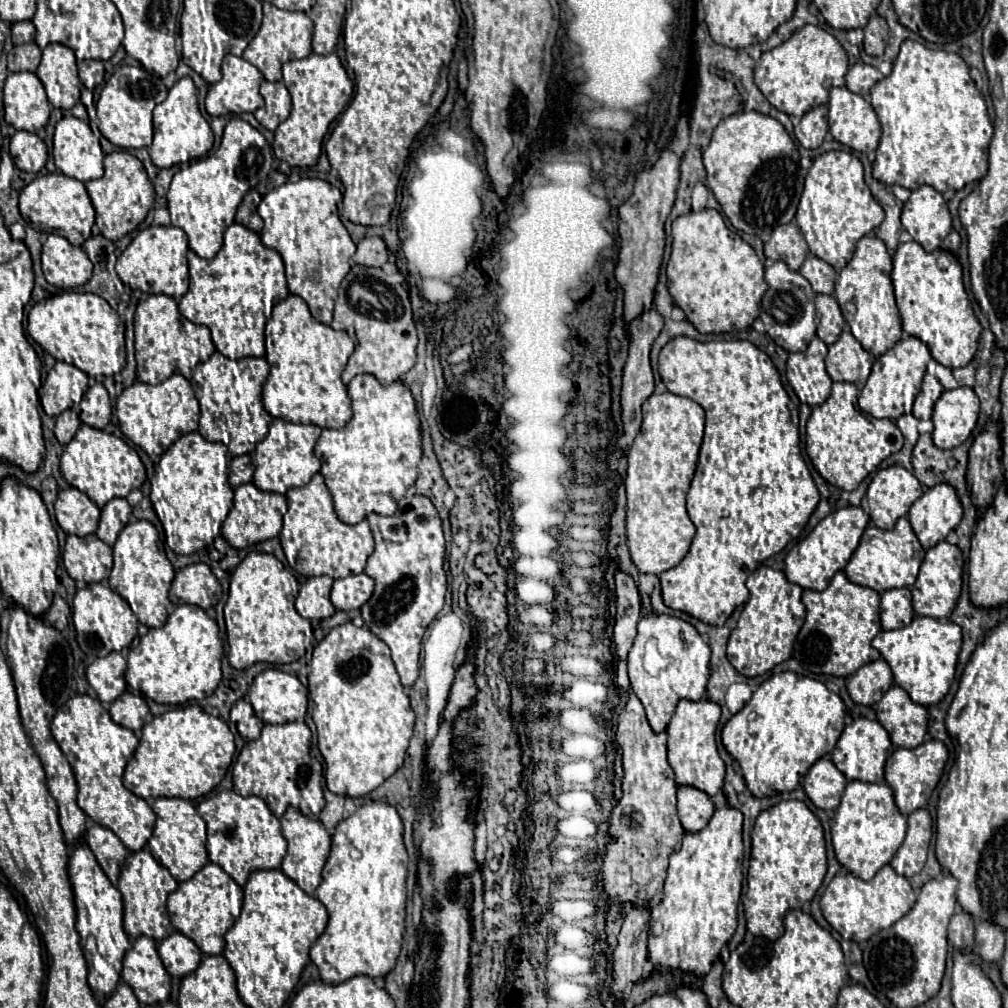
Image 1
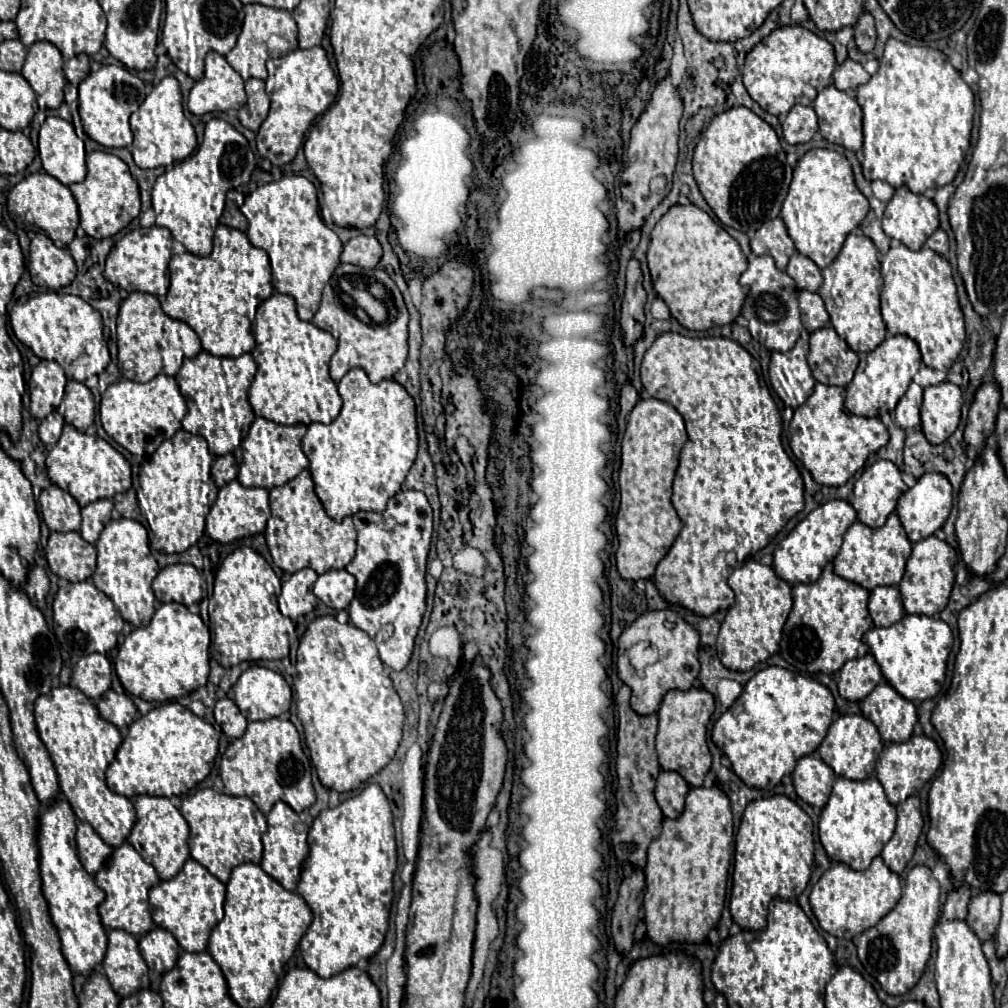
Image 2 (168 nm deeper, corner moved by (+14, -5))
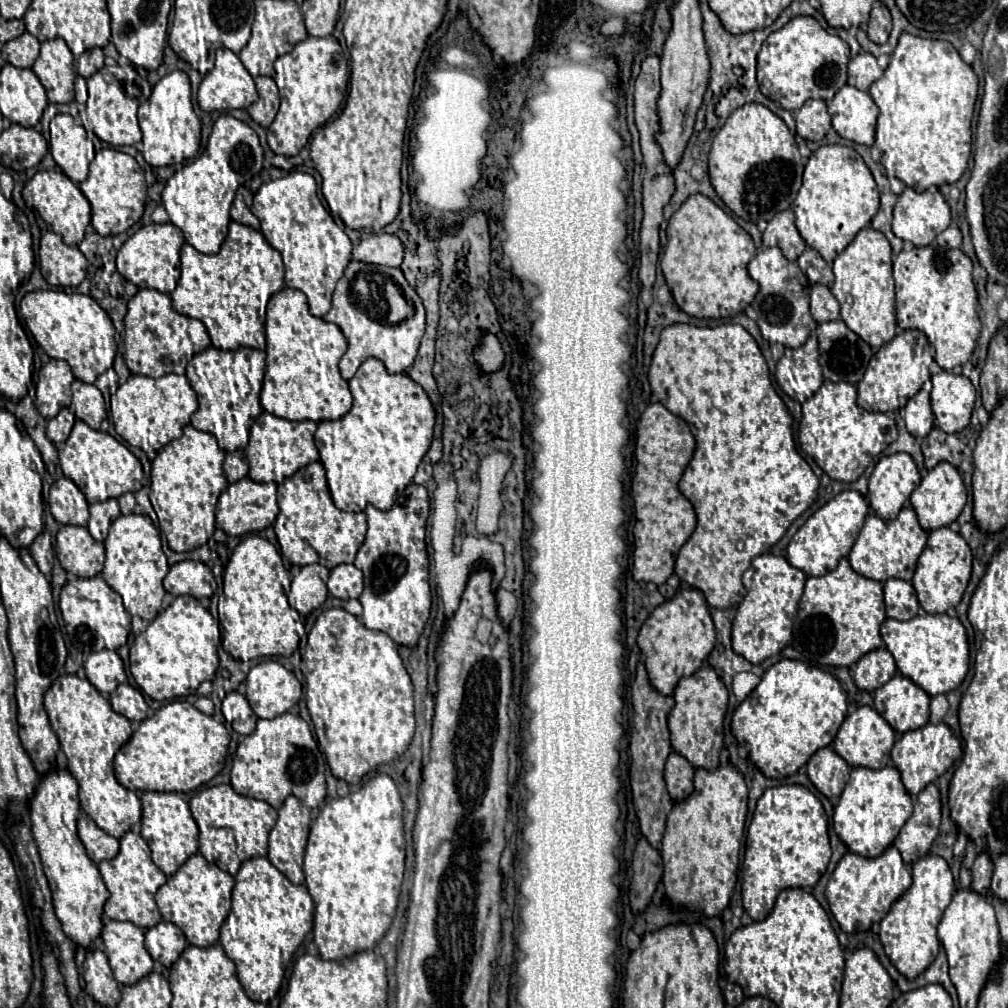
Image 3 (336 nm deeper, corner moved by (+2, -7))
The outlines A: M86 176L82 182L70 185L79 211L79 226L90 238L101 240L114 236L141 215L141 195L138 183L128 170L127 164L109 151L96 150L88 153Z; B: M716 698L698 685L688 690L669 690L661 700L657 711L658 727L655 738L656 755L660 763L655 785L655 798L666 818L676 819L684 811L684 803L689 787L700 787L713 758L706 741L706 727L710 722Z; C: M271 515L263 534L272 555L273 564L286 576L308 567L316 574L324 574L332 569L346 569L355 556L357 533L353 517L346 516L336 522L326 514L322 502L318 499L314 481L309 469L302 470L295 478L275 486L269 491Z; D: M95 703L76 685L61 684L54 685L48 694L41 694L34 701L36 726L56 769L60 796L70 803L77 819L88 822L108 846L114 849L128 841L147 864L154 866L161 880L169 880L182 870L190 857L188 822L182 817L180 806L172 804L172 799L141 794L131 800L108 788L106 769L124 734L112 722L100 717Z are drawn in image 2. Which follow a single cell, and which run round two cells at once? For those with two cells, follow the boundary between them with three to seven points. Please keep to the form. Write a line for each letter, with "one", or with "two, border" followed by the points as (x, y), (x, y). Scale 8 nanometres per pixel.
A: one
B: two, border (661, 769), (674, 769), (689, 786)
C: one
D: two, border (133, 800), (135, 822), (126, 836), (127, 840)

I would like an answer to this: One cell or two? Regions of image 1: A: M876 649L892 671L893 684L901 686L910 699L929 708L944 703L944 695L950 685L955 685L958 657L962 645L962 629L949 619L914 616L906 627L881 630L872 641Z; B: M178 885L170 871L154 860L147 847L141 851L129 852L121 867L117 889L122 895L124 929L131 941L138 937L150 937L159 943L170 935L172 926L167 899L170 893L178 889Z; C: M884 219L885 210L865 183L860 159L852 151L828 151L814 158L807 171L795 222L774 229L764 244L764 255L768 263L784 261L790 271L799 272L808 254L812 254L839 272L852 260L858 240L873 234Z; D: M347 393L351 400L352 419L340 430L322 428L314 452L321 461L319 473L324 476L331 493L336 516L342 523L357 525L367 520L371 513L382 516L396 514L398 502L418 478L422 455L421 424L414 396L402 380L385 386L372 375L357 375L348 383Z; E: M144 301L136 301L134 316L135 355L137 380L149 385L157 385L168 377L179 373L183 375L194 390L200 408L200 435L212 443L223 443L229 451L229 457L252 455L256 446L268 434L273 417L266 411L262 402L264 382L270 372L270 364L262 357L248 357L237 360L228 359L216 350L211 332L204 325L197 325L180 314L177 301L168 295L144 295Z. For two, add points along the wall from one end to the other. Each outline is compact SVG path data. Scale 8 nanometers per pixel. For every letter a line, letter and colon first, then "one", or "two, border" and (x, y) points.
A: one
B: one
C: two, border (795, 221), (803, 237), (810, 253)
D: one
E: two, border (216, 351), (193, 369), (190, 380)

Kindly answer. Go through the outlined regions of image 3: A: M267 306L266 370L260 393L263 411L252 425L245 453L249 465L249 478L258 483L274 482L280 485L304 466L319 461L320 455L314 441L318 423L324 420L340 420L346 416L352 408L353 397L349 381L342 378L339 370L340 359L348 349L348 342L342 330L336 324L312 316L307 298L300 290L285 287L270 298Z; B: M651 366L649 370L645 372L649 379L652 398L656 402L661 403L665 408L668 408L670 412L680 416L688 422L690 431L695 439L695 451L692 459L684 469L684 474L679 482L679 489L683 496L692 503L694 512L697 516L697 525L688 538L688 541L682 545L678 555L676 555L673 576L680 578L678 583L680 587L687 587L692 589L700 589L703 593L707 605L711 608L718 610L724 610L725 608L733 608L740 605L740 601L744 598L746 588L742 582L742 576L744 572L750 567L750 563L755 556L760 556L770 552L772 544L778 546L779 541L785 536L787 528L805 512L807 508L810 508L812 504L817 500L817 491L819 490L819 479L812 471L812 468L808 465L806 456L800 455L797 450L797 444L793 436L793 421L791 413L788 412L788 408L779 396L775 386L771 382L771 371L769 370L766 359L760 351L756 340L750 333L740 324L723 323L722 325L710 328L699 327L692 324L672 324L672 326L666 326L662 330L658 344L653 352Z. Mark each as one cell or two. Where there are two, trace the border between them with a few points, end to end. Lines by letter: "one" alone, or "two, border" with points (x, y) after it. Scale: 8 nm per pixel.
A: two, border (263, 411), (292, 421), (311, 419), (317, 423)
B: one

